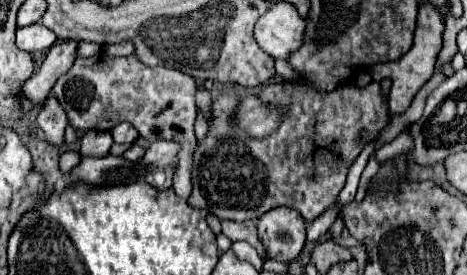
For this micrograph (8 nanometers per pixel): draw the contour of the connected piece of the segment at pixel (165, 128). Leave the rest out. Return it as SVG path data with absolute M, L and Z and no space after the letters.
M98 52L92 58L76 58L74 66L56 80L52 88L54 98L62 104L70 124L80 130L104 130L110 132L120 122L130 122L144 140L174 140L184 144L180 148L178 164L172 178L172 188L180 198L188 198L192 192L190 164L192 150L196 148L194 118L196 118L196 82L188 74L172 68L144 66L136 56L116 58L106 52Z

